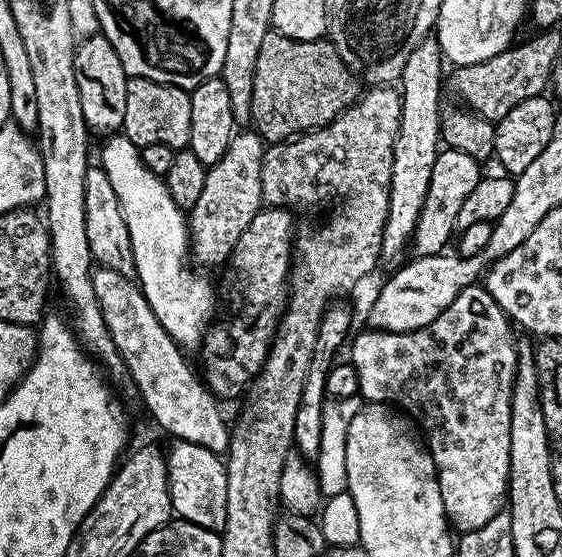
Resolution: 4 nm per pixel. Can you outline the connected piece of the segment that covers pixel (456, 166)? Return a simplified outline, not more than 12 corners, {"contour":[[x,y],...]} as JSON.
{"contour":[[440,150],[413,236],[438,255],[481,178],[465,152]]}

